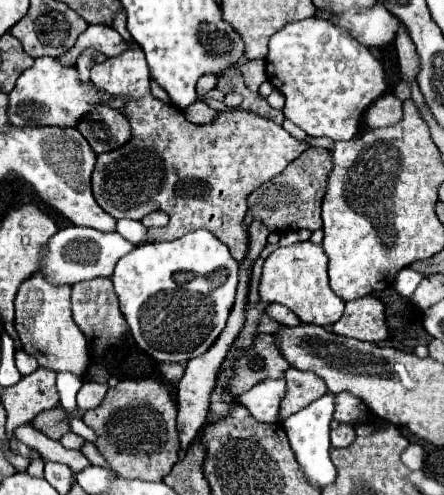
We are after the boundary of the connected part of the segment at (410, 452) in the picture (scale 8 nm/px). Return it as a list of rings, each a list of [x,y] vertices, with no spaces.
[[[409,444],[409,448],[403,452],[403,462],[411,470],[421,470],[424,468],[424,448],[419,444]]]

